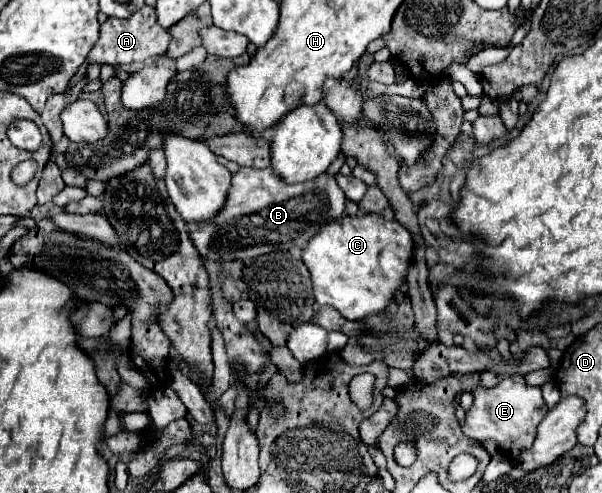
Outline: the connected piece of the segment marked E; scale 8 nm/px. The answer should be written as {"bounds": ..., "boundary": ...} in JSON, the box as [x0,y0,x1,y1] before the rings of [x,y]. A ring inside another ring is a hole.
{"bounds":[461,374,549,458],"boundary":[[[521,374],[503,376],[503,380],[491,390],[477,386],[473,392],[473,398],[475,402],[467,412],[467,418],[465,418],[465,424],[461,424],[461,430],[475,440],[485,440],[485,438],[495,440],[505,458],[509,458],[509,450],[511,450],[511,458],[517,458],[517,454],[523,448],[529,448],[533,444],[537,434],[537,424],[545,418],[549,410],[541,396],[541,388],[527,386]]]}

